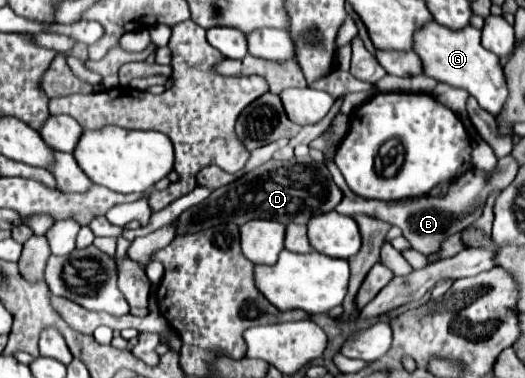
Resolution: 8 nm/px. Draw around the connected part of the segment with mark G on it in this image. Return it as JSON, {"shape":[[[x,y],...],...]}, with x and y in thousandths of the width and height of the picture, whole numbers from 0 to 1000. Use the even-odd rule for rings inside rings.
{"shape":[[[817,58],[817,69],[802,69],[802,79],[787,90],[787,138],[810,169],[813,201],[855,228],[886,233],[897,254],[909,259],[920,291],[939,307],[950,302],[970,249],[958,180],[950,175],[950,153],[916,122],[916,85],[909,74],[886,69],[886,79],[859,79],[832,58]]]}

